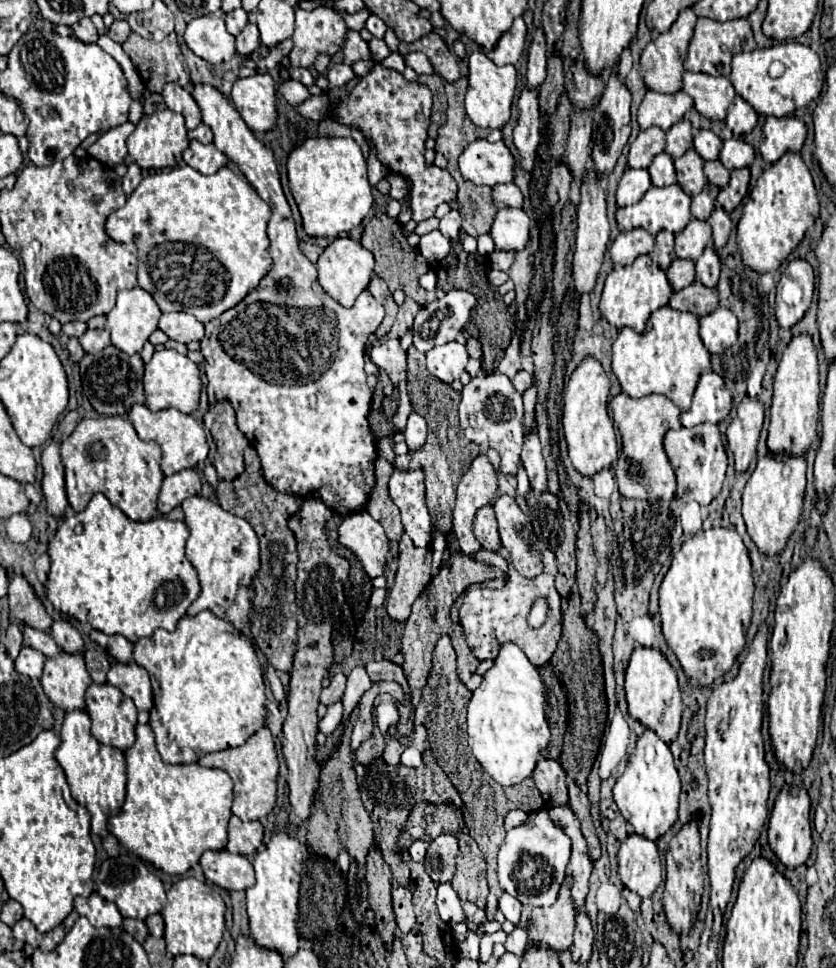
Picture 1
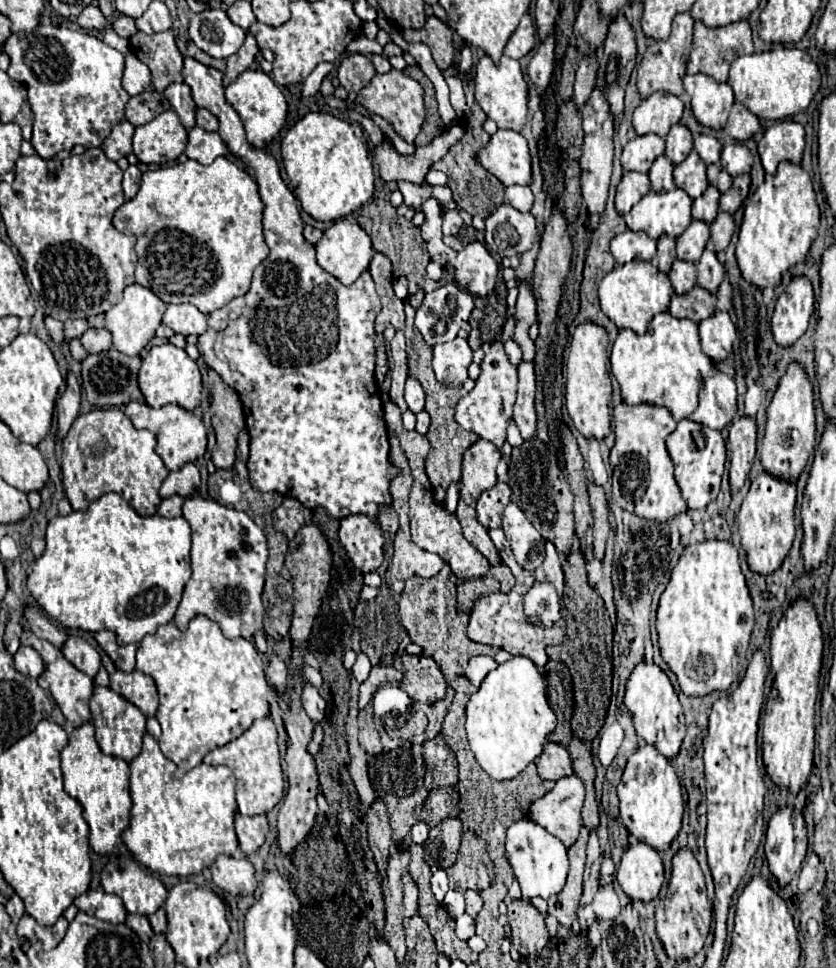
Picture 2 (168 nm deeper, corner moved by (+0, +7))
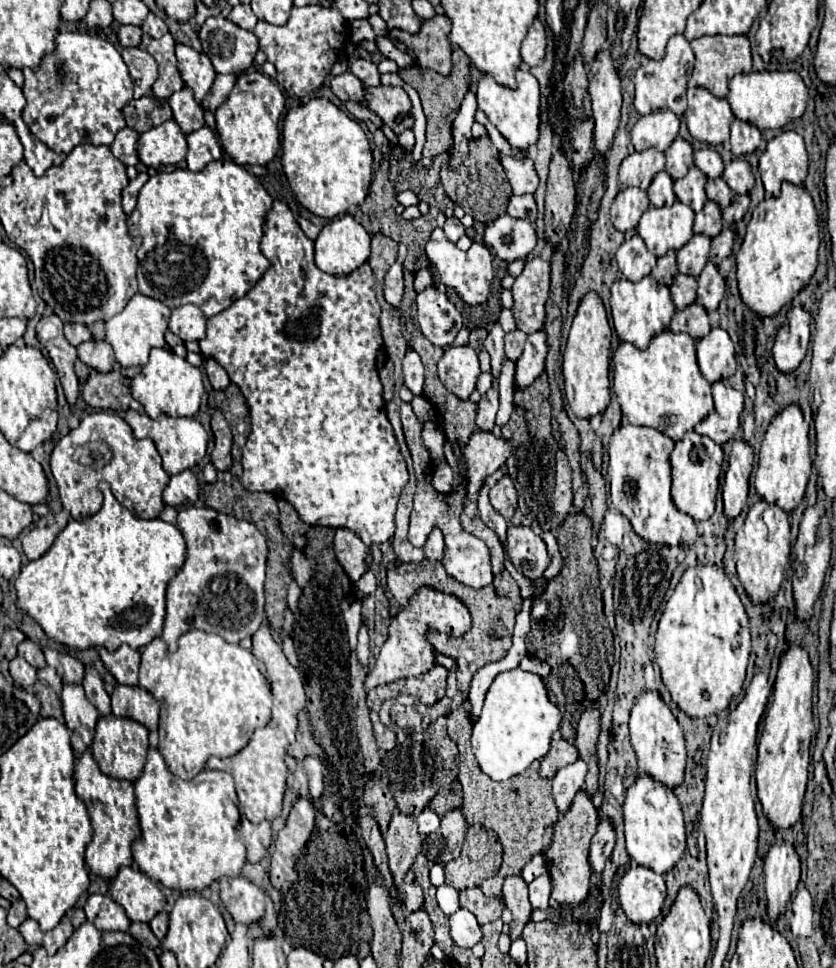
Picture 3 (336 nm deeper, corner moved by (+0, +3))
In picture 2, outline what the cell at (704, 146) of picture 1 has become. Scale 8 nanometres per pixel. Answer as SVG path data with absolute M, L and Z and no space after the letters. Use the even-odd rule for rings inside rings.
M699 134L695 138L695 150L697 154L701 156L701 160L705 164L713 164L713 162L719 162L719 156L721 156L721 142L711 136L711 134Z

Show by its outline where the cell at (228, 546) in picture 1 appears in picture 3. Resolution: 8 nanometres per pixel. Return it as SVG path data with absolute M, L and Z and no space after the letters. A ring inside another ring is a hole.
M183 506L179 510L177 528L187 542L187 558L167 586L167 616L161 634L167 642L167 650L177 650L179 636L193 628L217 634L227 642L253 636L263 622L265 606L263 582L267 542L263 534L251 522L219 514L213 508L195 506Z

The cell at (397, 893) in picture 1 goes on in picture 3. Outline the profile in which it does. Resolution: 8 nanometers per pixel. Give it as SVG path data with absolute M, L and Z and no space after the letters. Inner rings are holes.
M411 870L403 878L403 904L407 912L415 912L423 908L423 890Z

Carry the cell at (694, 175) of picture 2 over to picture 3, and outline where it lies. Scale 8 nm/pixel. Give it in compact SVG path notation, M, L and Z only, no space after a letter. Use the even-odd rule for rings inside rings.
M693 166L687 172L687 176L675 180L675 184L673 184L677 200L687 204L693 212L699 212L703 208L703 204L707 202L705 182L707 182L707 176L697 166Z

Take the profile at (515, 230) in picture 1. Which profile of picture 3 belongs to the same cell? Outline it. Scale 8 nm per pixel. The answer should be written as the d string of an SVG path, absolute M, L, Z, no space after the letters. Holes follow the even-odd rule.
M503 214L487 226L485 242L491 244L491 248L501 260L513 262L517 258L527 258L527 254L535 248L537 238L529 222Z

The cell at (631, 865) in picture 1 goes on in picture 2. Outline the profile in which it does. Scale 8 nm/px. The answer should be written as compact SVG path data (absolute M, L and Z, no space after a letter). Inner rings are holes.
M641 840L629 844L623 852L615 878L631 900L651 902L657 898L665 880L659 852Z

